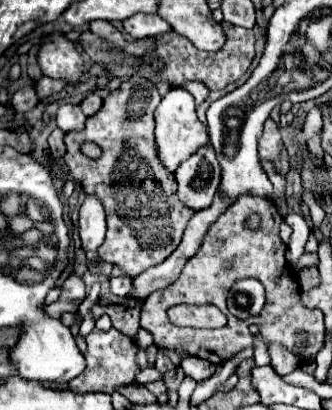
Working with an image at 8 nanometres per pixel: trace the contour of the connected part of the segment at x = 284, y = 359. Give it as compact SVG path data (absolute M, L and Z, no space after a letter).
M271 344L269 354L271 354L271 366L275 368L277 374L289 374L299 368L297 356L293 356L287 348L283 348L279 344Z

